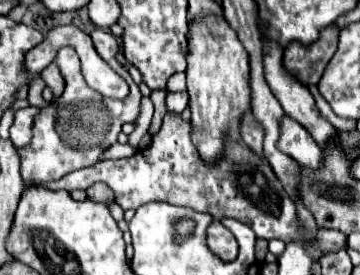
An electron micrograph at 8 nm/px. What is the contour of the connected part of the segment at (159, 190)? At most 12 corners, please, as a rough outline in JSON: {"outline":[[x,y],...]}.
{"outline":[[163,118],[145,150],[43,186],[105,182],[123,210],[147,202],[299,236],[265,160],[239,144],[203,166],[189,122]]}

